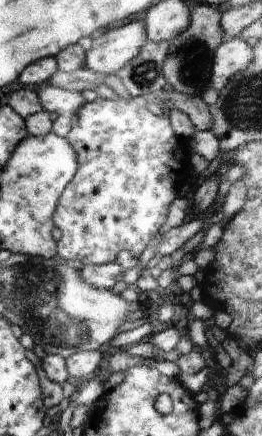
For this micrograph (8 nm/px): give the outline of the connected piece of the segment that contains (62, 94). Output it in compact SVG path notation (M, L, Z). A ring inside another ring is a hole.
M50 84L39 91L42 107L47 113L53 112L58 116L71 116L75 114L85 103L80 92L73 92Z

